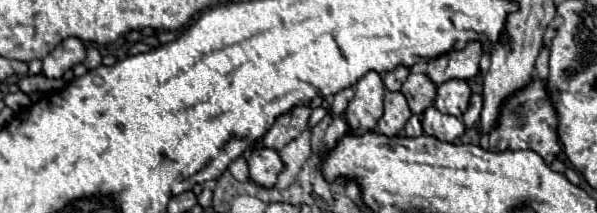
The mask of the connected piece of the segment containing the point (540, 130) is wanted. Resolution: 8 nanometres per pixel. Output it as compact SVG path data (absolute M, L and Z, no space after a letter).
M534 77L526 87L514 91L504 99L496 127L488 133L488 137L490 151L532 149L550 165L560 153L560 143L558 143L558 115L546 93L546 79Z

